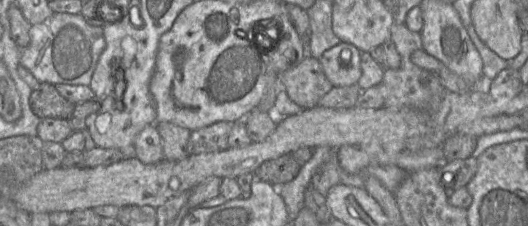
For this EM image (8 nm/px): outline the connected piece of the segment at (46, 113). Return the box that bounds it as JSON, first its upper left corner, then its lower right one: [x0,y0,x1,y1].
[29,83,76,119]

